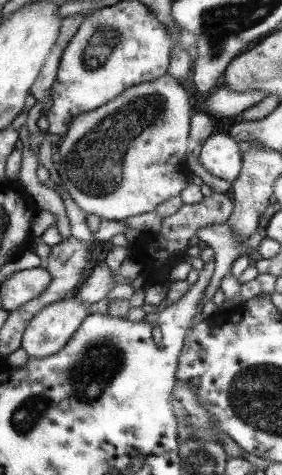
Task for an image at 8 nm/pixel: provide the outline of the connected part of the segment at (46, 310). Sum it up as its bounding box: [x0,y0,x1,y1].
[20,296,87,357]

